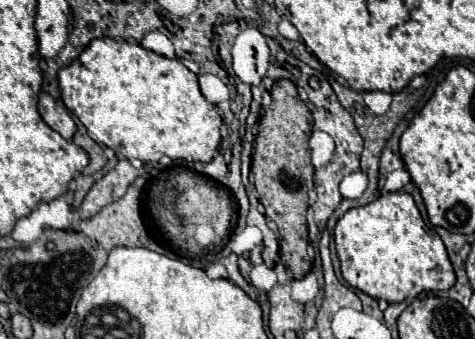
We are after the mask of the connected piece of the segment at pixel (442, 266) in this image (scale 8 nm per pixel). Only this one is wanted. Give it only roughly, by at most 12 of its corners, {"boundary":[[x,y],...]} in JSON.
{"boundary":[[404,192],[348,210],[342,278],[396,304],[454,286]]}

